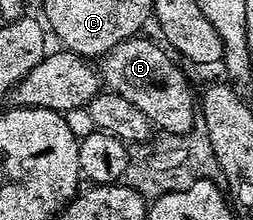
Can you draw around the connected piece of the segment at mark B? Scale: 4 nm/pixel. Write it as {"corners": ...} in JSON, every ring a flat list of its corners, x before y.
{"corners":[[142,35,130,37,100,57,96,63,99,78,109,92,135,104,155,128,162,129,161,132,171,136,189,133,195,128,198,117,196,93,174,63,175,58,161,44,158,46,144,38]]}

